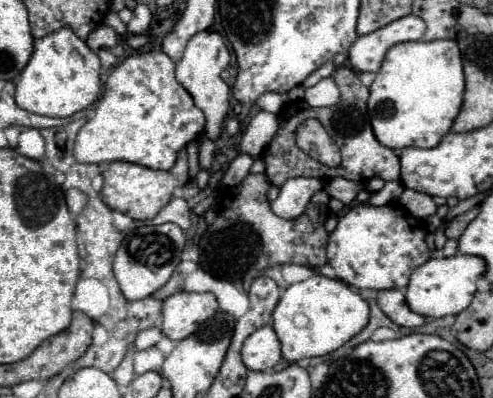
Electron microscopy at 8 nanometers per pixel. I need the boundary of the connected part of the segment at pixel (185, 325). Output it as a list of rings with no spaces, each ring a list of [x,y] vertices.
[[[174,293],[164,301],[162,307],[162,333],[172,341],[182,341],[188,335],[192,335],[216,311],[218,301],[212,293]]]

